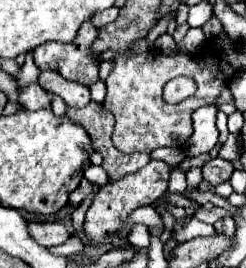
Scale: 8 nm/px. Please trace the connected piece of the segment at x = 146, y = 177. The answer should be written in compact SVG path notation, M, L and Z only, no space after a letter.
M151 160L137 174L129 174L129 178L123 178L121 182L115 182L115 184L105 184L97 192L93 204L87 210L85 236L91 242L101 242L107 236L113 236L113 234L121 232L133 210L137 210L141 206L151 206L157 198L161 198L167 192L167 182L169 182L169 166L161 160Z

